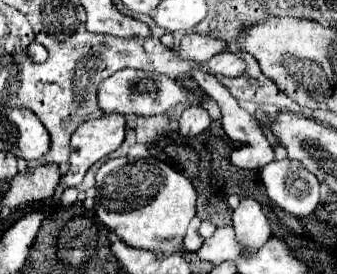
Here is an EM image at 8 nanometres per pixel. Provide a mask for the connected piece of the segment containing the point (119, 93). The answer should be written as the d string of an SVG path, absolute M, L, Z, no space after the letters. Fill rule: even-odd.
M123 69L105 79L99 85L99 107L105 113L123 113L123 115L161 115L181 103L191 103L193 93L189 93L179 81L169 79L161 73L147 73L147 71L135 71L135 69Z

